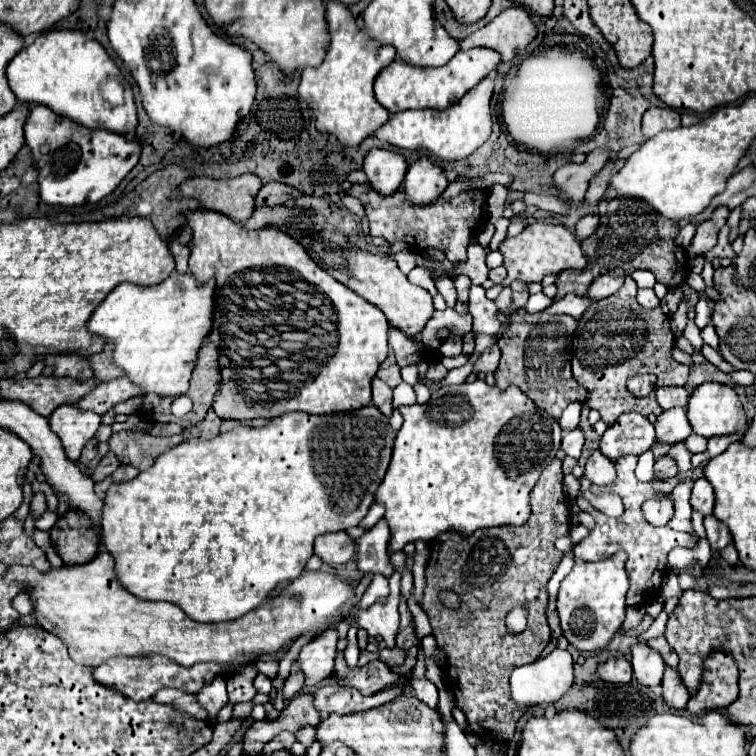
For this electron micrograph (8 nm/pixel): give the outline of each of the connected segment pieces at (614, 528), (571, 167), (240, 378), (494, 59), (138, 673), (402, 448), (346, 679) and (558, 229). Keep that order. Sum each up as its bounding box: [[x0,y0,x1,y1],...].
[[573,456,699,606],[553,150,609,206],[187,210,391,422],[375,48,499,114],[93,656,219,702],[375,380,561,556],[331,652,401,694],[499,222,587,282]]

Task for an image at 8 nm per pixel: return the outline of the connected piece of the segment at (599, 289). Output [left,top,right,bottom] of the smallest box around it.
[587,276,623,302]

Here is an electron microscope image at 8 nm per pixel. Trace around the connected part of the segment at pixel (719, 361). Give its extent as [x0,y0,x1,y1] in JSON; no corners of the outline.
[701,344,733,372]

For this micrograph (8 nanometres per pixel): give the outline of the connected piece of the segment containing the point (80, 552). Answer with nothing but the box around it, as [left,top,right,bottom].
[51,510,99,566]

